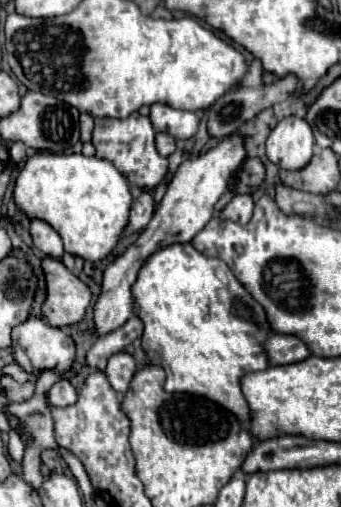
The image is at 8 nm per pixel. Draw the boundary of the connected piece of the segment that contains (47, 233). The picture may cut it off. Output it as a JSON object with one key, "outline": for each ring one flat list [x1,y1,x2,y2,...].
{"outline":[[31,220,31,238,35,248,39,248,45,256,61,260,63,258,63,242,61,236,43,220]]}

